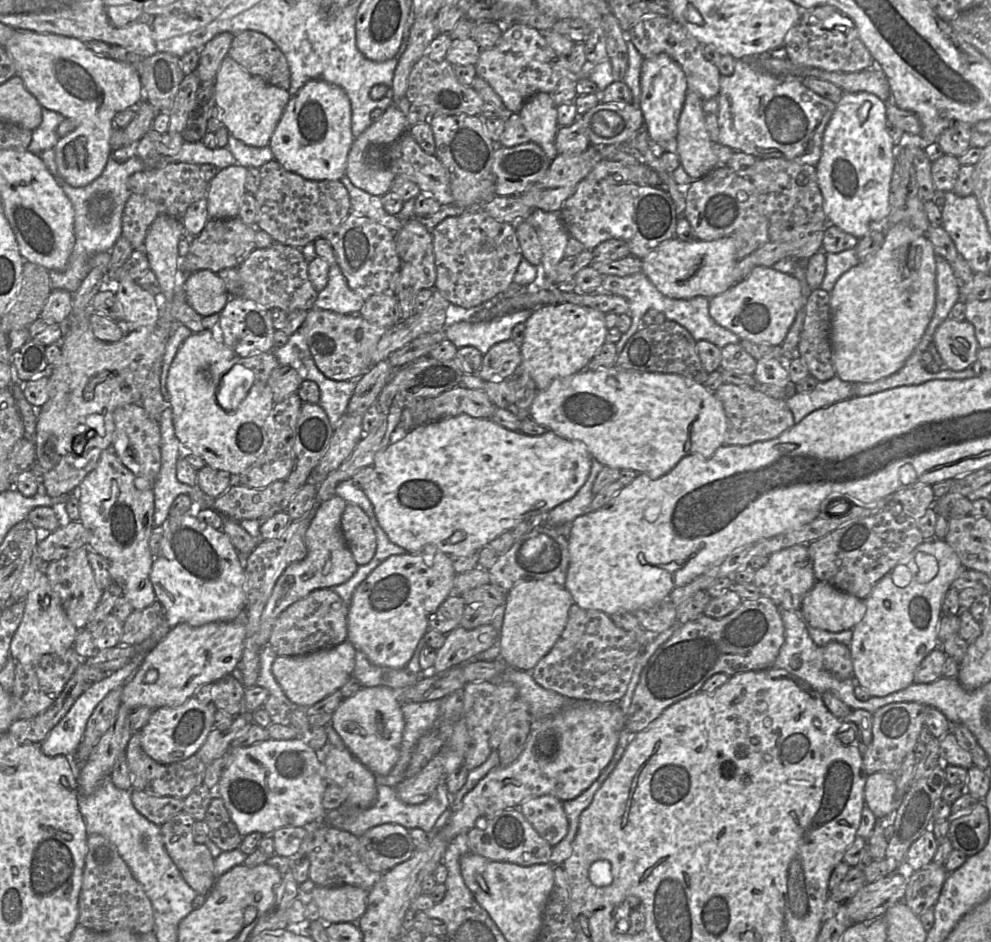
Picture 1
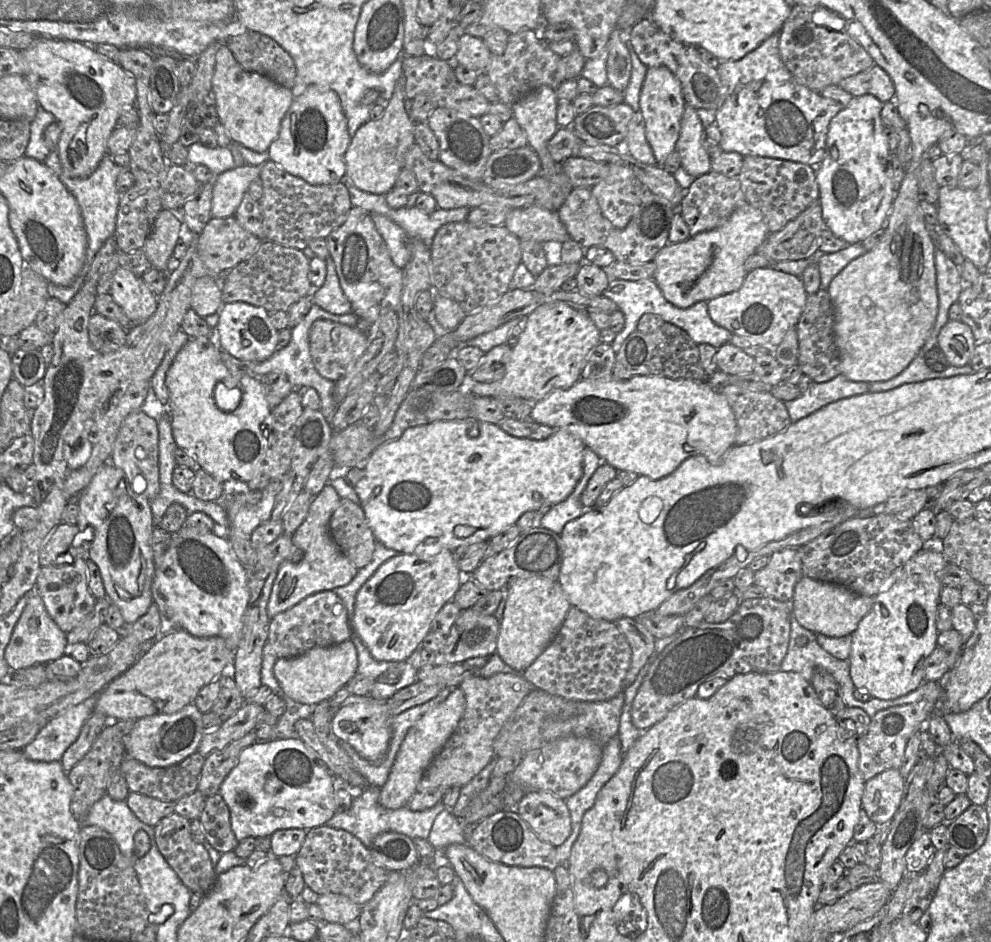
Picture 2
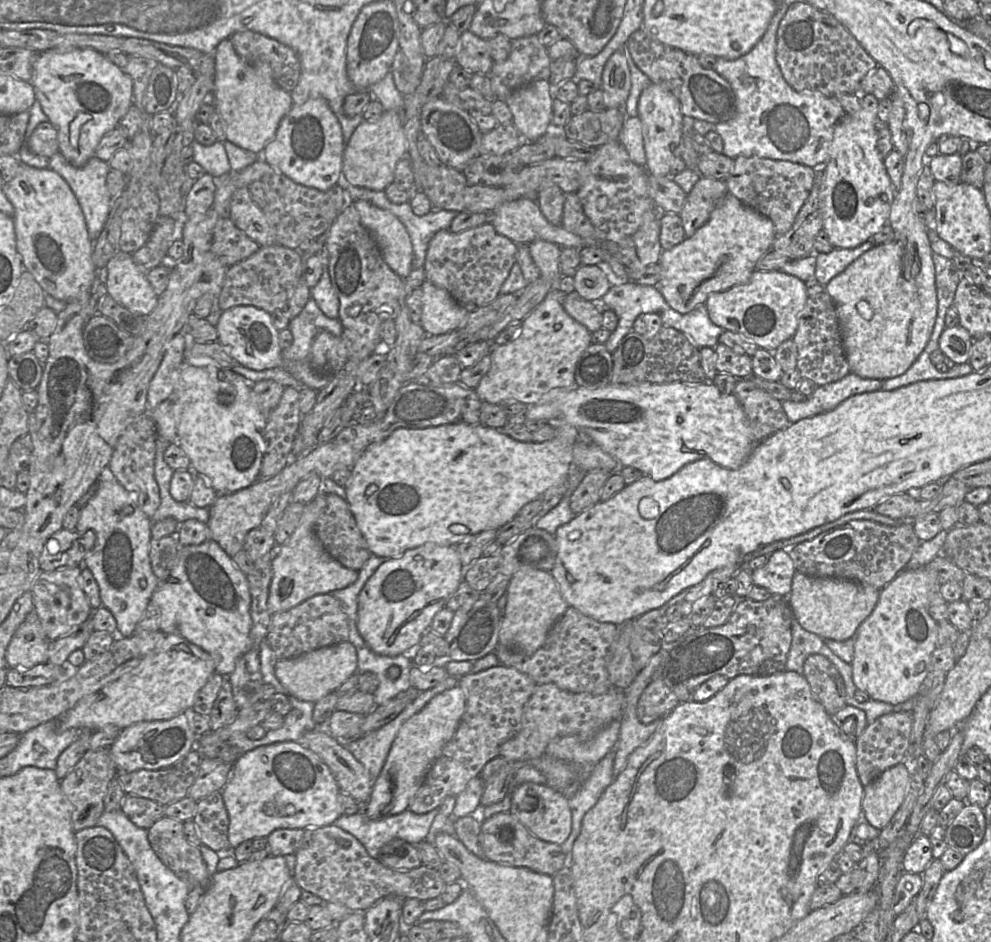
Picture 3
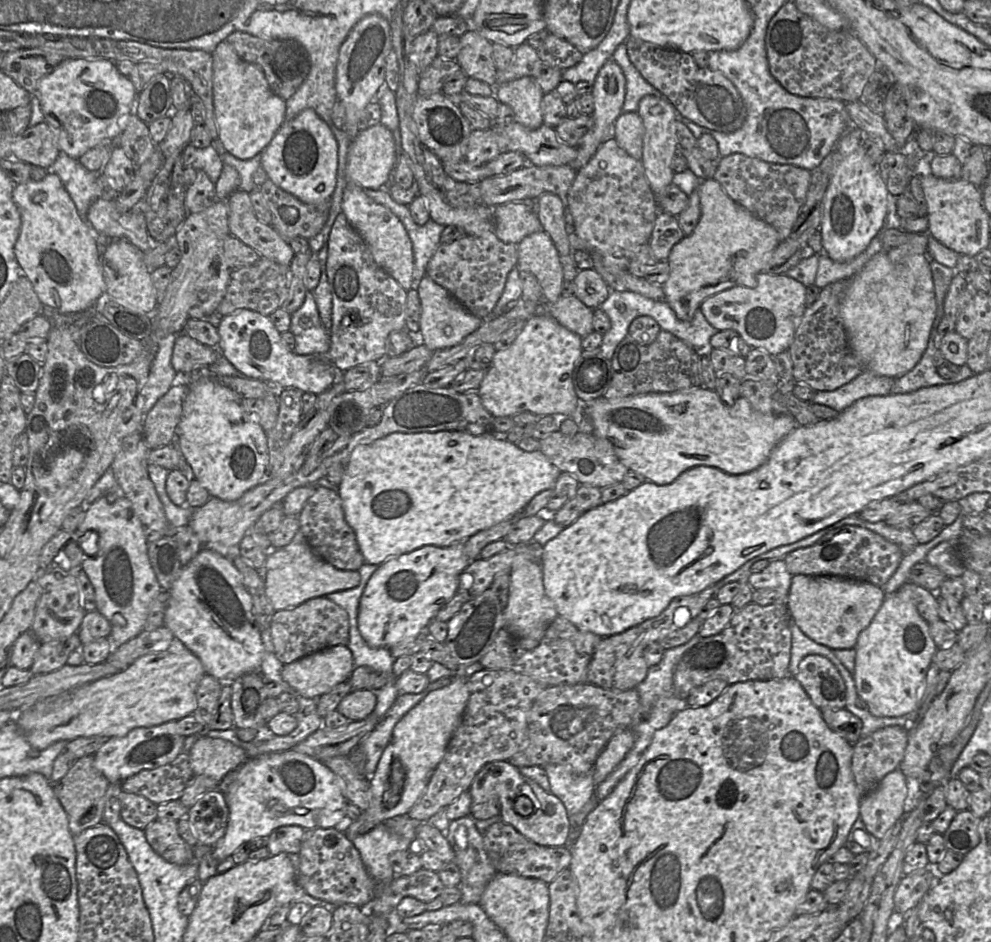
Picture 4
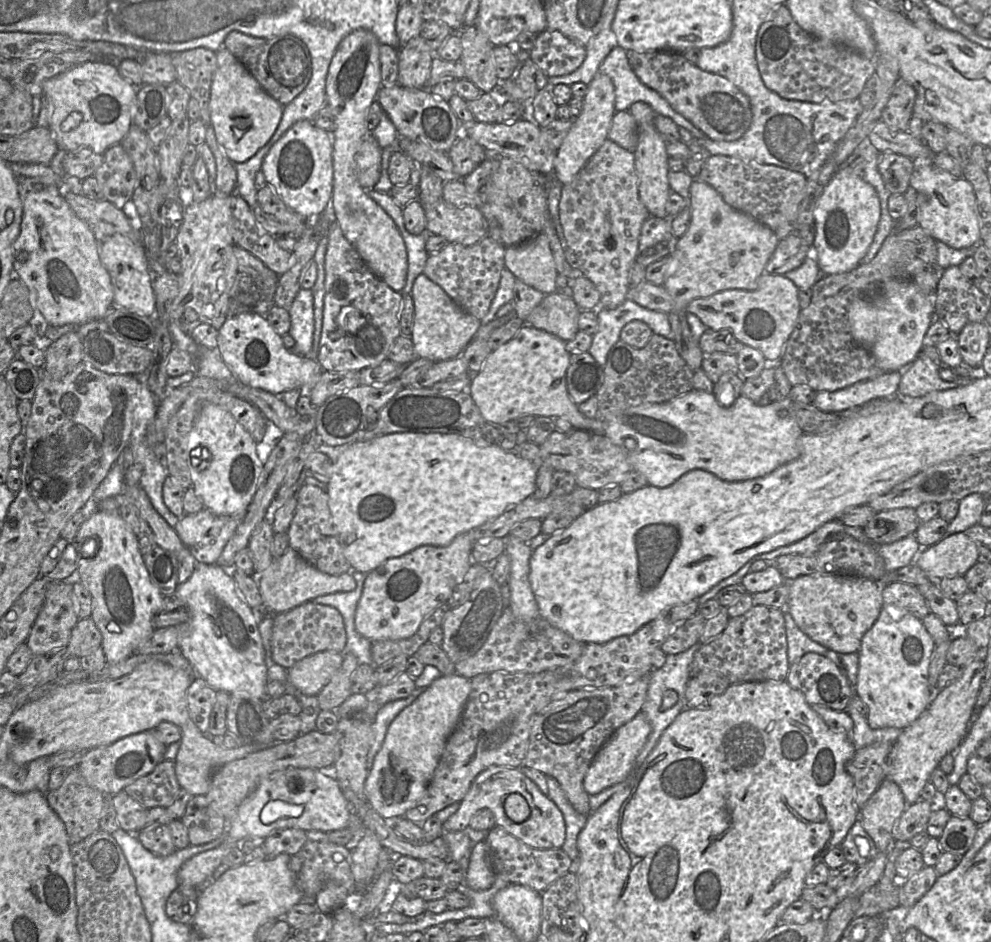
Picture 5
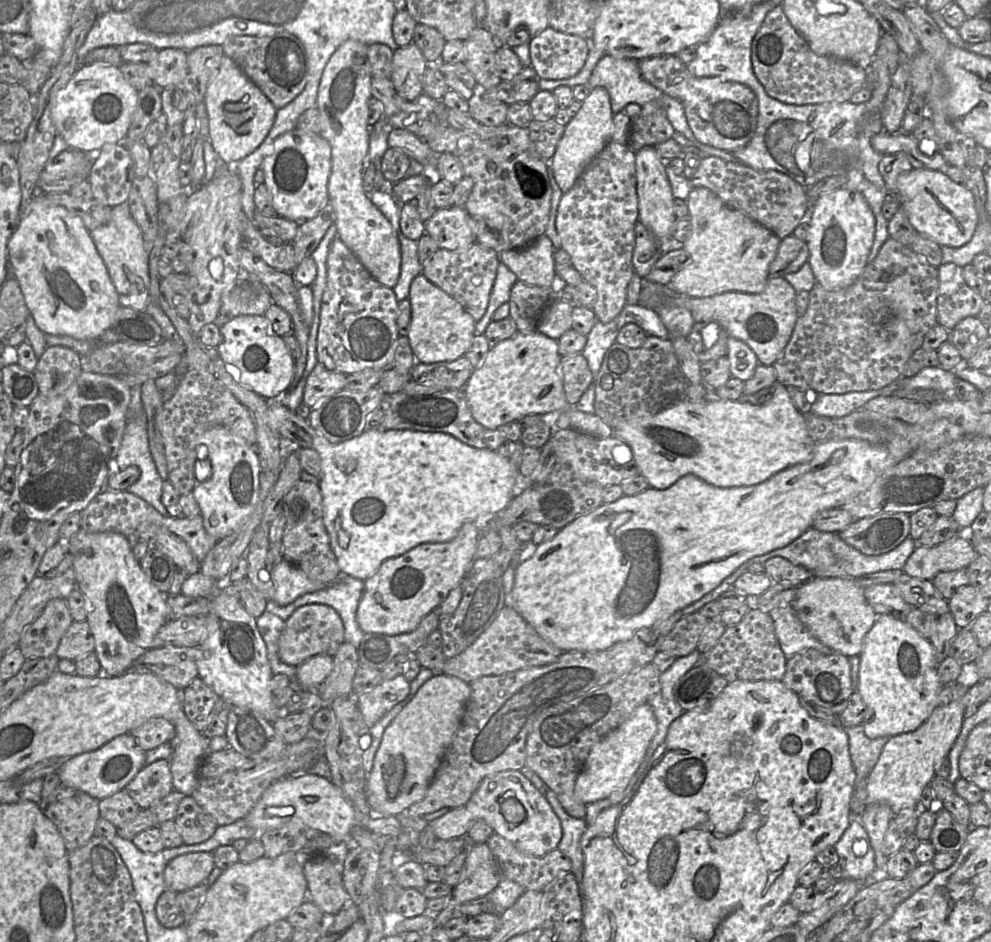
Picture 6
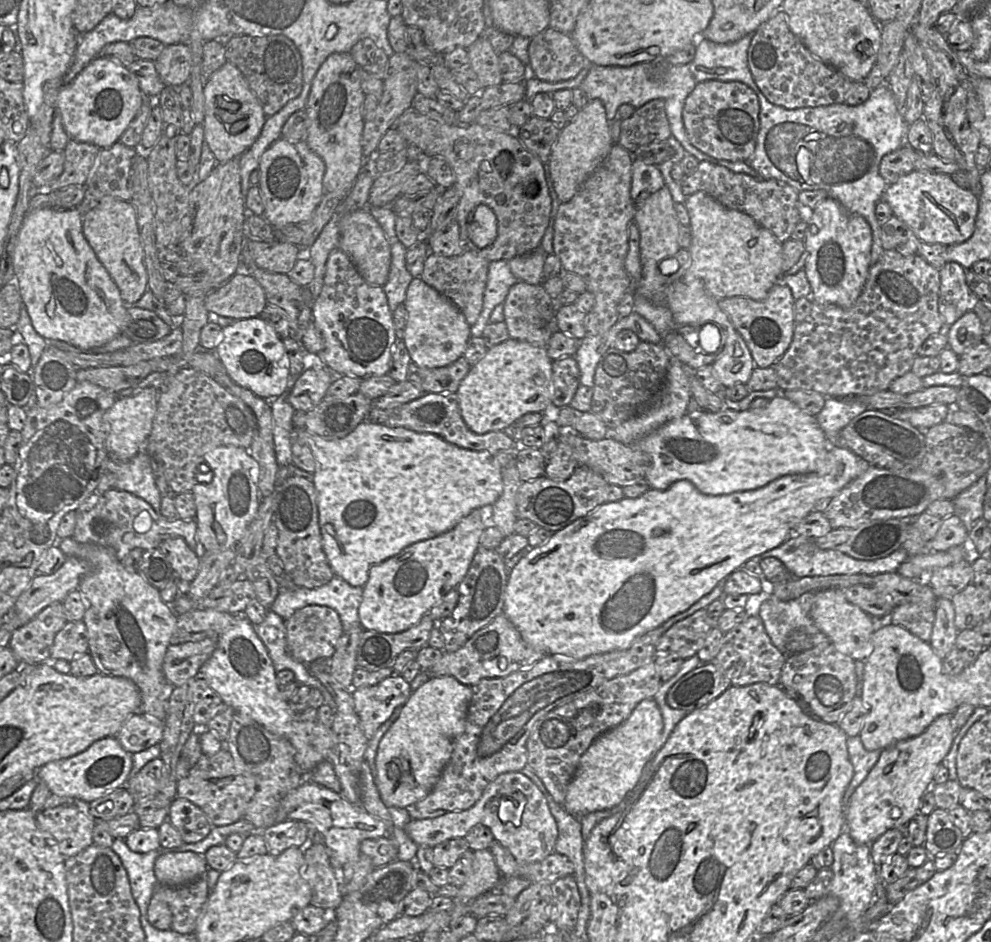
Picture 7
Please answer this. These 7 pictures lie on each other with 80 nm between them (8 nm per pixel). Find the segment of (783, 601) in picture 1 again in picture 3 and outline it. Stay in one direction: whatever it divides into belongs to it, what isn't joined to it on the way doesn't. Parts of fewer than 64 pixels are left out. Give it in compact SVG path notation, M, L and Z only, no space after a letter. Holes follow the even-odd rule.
M777 550L769 556L763 567L754 570L751 575L754 586L766 589L773 596L788 597L795 573L789 551Z

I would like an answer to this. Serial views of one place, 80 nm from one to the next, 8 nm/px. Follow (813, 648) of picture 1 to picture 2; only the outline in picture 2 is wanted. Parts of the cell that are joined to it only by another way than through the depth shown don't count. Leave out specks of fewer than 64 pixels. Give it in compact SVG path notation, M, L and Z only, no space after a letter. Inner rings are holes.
M792 615L790 639L780 670L796 672L811 683L816 668L824 668L833 675L841 687L842 699L847 707L859 708L861 701L854 697L856 689L847 660L840 660L825 651L817 642L816 634L804 628Z

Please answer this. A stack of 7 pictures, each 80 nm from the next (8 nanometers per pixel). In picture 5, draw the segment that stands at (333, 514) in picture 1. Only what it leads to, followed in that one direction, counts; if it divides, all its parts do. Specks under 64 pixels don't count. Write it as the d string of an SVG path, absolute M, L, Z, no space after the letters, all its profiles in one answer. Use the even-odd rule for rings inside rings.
M288 547L281 557L273 559L266 570L260 574L253 574L252 577L259 587L264 605L276 614L289 611L318 596L353 591L357 585L351 573L335 576L323 573L291 547Z

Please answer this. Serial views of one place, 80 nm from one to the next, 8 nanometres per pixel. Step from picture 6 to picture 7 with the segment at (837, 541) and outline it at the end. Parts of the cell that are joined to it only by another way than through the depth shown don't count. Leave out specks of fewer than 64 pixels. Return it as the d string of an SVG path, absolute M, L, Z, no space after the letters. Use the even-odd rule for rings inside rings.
M792 535L780 546L753 557L752 560L759 563L764 558L777 558L785 565L793 577L803 578L831 575L879 575L896 573L899 566L909 557L906 550L900 547L885 558L874 561L857 560L839 551L820 549L816 545L815 539L816 538L809 538L802 535Z

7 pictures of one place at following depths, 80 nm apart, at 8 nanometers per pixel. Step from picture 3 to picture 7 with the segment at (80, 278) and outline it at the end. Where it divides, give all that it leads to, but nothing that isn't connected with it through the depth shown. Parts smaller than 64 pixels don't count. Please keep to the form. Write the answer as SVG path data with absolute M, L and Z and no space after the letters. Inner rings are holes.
M52 208L29 210L23 220L22 226L17 236L13 254L13 269L15 273L14 281L17 283L20 295L31 318L32 325L36 332L46 340L60 340L80 349L89 350L106 344L123 332L125 327L125 320L127 317L128 305L122 300L117 285L87 242L82 230L82 213L77 208L66 210Z

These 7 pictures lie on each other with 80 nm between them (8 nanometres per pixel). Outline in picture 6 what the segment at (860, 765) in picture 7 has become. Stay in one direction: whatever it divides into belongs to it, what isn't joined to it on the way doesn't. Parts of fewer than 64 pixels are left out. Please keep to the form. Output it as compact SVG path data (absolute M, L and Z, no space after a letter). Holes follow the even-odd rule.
M861 725L845 728L849 741L849 752L856 777L867 778L876 765L889 737L868 738Z

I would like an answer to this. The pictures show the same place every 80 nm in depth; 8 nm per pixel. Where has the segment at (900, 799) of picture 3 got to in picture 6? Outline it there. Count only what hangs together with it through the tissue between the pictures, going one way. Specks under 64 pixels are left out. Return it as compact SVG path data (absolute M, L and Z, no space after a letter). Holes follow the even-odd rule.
M871 803L867 804L864 812L861 814L861 824L865 829L869 843L875 853L876 869L872 873L873 882L878 882L888 878L886 872L886 849L884 846L884 838L894 813L886 804Z

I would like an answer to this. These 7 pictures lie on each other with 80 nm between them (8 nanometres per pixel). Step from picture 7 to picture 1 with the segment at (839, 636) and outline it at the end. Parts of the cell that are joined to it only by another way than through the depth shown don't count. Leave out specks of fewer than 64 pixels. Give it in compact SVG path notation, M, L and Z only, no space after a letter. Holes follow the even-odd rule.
M820 581L806 594L799 611L807 626L833 633L853 629L865 613L865 600Z

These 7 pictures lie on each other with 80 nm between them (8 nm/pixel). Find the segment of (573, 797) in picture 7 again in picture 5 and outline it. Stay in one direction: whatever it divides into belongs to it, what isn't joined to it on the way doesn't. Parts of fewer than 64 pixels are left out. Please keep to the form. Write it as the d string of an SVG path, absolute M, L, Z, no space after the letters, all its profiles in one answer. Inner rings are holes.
M640 711L631 721L618 728L598 751L583 779L583 787L591 796L623 782L634 768L636 758L644 747L651 732L651 726Z

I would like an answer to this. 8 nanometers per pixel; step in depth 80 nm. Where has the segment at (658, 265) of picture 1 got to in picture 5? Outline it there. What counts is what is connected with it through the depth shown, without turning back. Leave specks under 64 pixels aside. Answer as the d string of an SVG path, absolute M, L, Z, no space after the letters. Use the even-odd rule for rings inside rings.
M694 180L690 187L689 207L691 223L688 231L678 239L672 256L672 275L663 286L675 301L675 309L668 314L671 330L674 334L677 351L694 372L702 368L703 352L693 338L687 322L687 306L697 298L706 298L728 289L753 291L758 286L760 276L765 273L765 266L773 255L779 242L776 234L766 225L749 215L729 206L721 195L709 184Z

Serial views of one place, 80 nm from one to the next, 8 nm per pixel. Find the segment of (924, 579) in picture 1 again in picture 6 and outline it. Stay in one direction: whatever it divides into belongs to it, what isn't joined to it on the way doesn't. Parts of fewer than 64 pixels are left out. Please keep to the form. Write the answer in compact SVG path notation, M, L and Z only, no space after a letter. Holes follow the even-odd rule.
M877 615L877 619L864 637L860 652L858 693L866 706L864 733L870 739L893 737L918 729L940 706L940 692L944 688L938 677L936 656L930 642L905 621L892 616Z

